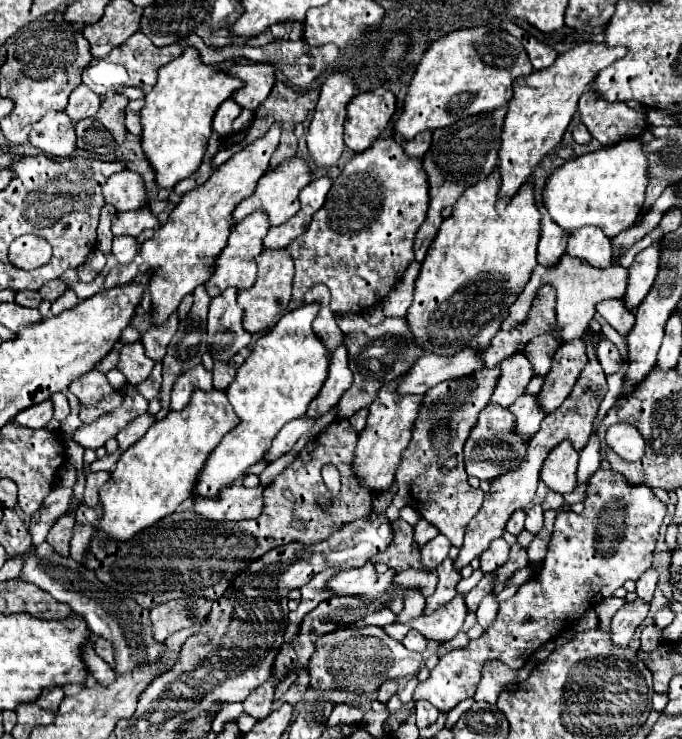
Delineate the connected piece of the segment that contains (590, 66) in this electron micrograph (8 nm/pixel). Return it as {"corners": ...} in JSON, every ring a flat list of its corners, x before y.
{"corners":[[578,42,572,50,560,54,556,62,544,70,536,70,514,82,514,98,508,104,508,114,502,130,502,148,498,172,502,176,500,196,508,202,520,186,530,178,542,158,552,152,566,132,574,112,578,110,578,98,592,84,600,70,620,60,626,54,624,46,606,46,598,42]]}

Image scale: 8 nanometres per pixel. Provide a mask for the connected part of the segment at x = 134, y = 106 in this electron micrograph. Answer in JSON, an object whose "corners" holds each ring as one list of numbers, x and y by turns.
{"corners":[[130,100,128,108,126,108,126,128,134,136,142,134,142,124,140,124,140,110,142,110,142,106,144,106,142,100]]}

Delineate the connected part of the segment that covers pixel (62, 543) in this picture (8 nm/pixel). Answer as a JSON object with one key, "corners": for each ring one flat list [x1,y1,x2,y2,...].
{"corners":[[70,514,70,516,66,516,66,518,60,518,54,526,52,526,52,530,50,530,50,534,48,534,48,542,54,546,54,550,56,552,64,552,66,556,68,556,68,552,66,550,70,550,70,538,72,538,72,528,74,528,74,516]]}

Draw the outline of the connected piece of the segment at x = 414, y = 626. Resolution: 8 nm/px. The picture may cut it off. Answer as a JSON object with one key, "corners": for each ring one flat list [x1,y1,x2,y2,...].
{"corners":[[456,596,452,598,450,602,446,602,444,606,440,606,434,614,430,614,428,618,420,616,416,620,410,620,406,624,400,624,400,622,394,622,394,624,388,624,384,626,382,630,390,636,390,638,396,638,396,640,402,640,406,636,406,632,410,630,416,630,420,632,426,640,434,640,434,642,448,642,452,640,460,630,462,630,462,624,464,624,464,618,466,618,466,606,462,606,462,598,464,596]]}

